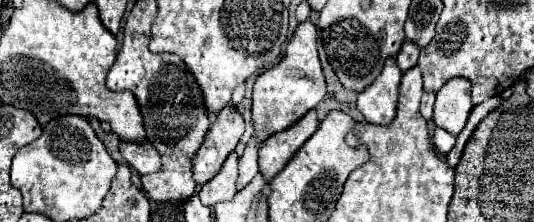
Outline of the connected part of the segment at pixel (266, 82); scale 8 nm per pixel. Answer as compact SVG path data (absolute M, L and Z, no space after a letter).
M310 21L300 23L286 45L286 55L282 57L282 61L266 69L256 79L252 91L252 123L256 143L264 143L270 135L280 133L294 125L300 117L314 109L326 95L326 81L322 75L316 41L318 41L316 27Z

